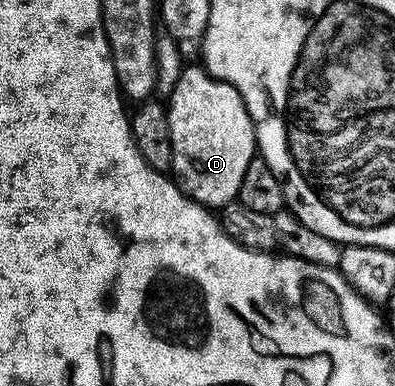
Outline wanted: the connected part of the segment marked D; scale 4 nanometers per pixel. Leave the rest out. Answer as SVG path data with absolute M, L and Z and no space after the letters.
M187 65L182 68L180 77L169 94L169 101L171 103L166 104L166 109L173 145L171 171L179 186L190 199L195 199L208 209L222 209L227 204L236 202L241 189L241 177L245 177L249 161L257 155L255 126L251 123L243 98L233 85L211 75L202 66Z

